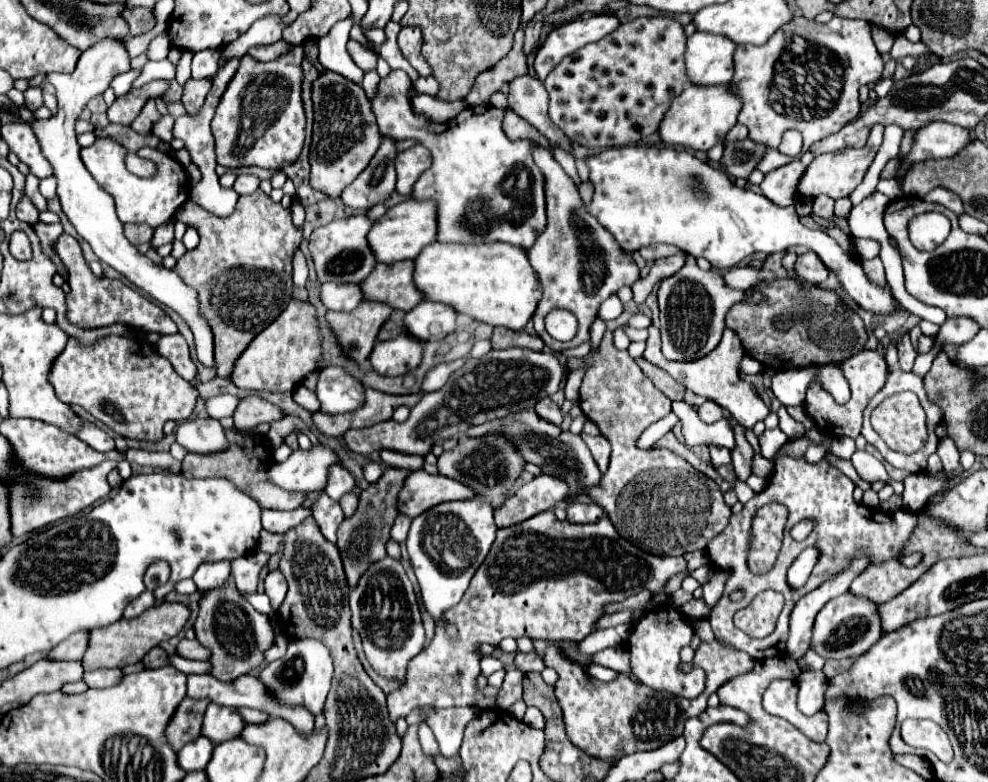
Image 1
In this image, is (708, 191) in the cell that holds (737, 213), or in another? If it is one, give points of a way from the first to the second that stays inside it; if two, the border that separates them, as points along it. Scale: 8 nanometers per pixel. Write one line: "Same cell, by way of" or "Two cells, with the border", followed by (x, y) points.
Same cell, by way of (726, 198)

